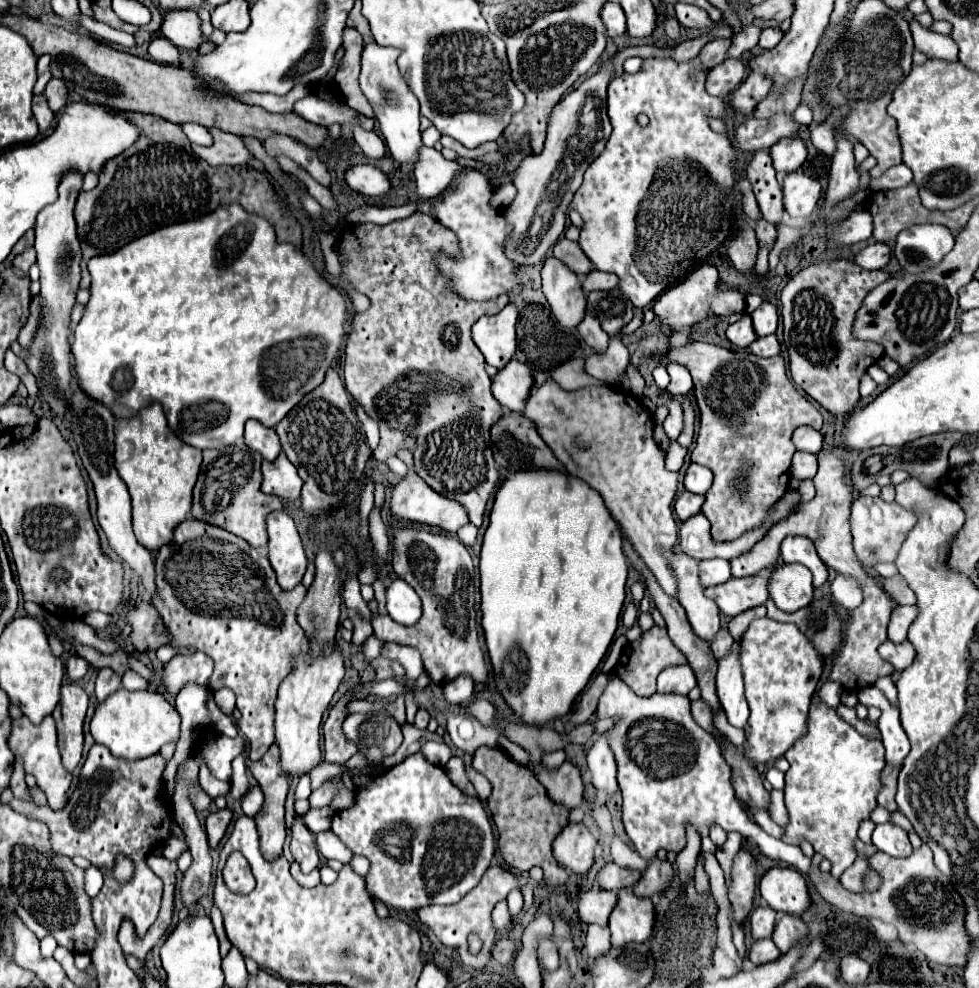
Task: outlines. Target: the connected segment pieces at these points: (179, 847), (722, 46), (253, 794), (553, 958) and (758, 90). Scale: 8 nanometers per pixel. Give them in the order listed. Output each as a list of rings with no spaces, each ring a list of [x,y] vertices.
[[[172,836],[172,838],[166,842],[162,854],[164,854],[168,860],[178,860],[178,856],[180,856],[184,850],[188,850],[186,838],[174,838],[174,836]]]
[[[712,40],[712,42],[708,42],[708,44],[700,50],[700,60],[702,60],[702,64],[704,64],[708,70],[711,70],[716,64],[724,62],[730,44],[732,44],[732,40]]]
[[[254,784],[242,798],[242,810],[246,816],[256,816],[262,810],[262,806],[264,806],[264,794],[262,794],[260,786]]]
[[[542,938],[538,942],[538,960],[546,966],[546,970],[556,970],[558,968],[558,950],[552,944],[550,938]]]
[[[750,72],[748,78],[738,86],[738,90],[732,92],[732,98],[730,98],[732,108],[738,114],[748,116],[756,108],[756,104],[770,92],[770,86],[772,86],[772,78],[760,72]]]

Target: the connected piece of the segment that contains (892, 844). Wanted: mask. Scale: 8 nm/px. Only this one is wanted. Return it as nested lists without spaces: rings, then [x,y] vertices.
[[[878,824],[872,834],[872,844],[894,858],[904,858],[912,854],[912,846],[908,842],[908,834],[896,824]]]

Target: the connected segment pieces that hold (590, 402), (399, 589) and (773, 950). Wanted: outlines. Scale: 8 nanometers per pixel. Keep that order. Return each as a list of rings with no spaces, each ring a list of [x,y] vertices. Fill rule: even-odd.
[[[552,380],[530,394],[524,414],[536,422],[540,436],[566,470],[602,494],[640,560],[656,576],[662,590],[676,598],[676,576],[666,554],[678,544],[678,526],[672,518],[678,472],[668,472],[664,466],[664,454],[652,436],[654,416],[638,398],[612,390],[612,386],[566,392]]]
[[[400,578],[394,580],[386,588],[386,608],[388,608],[388,614],[398,624],[404,624],[404,626],[416,624],[422,616],[420,598],[418,598],[416,590]]]
[[[762,938],[762,940],[756,940],[752,946],[750,946],[750,952],[748,952],[748,958],[754,966],[758,964],[764,964],[764,962],[770,962],[770,960],[776,960],[780,956],[780,950],[774,946],[774,942],[770,938]]]

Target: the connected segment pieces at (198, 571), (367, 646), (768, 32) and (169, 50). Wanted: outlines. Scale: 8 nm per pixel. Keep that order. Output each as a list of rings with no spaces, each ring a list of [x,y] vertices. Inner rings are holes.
[[[184,520],[174,528],[174,538],[170,544],[162,546],[156,556],[156,594],[152,606],[162,616],[170,646],[180,652],[182,648],[194,648],[208,654],[214,660],[214,672],[208,680],[210,690],[230,688],[236,694],[236,708],[240,710],[238,730],[248,740],[248,756],[258,762],[270,744],[274,742],[274,714],[276,714],[276,690],[280,682],[292,670],[288,658],[300,650],[306,634],[296,622],[296,608],[304,600],[306,588],[298,584],[294,590],[282,590],[276,582],[270,560],[252,548],[246,540],[200,520]],[[218,612],[260,612],[256,618],[228,618],[218,616]]]
[[[370,636],[364,642],[364,654],[366,654],[366,658],[378,658],[380,652],[382,652],[382,648],[384,648],[384,642],[378,640],[376,636]]]
[[[764,28],[762,30],[762,34],[760,34],[760,46],[764,48],[764,50],[772,50],[780,40],[782,40],[782,30],[780,28]]]
[[[156,36],[156,38],[152,38],[152,42],[150,42],[150,46],[148,46],[148,52],[150,52],[150,56],[152,56],[152,60],[156,60],[156,62],[162,62],[162,64],[174,64],[176,60],[178,60],[178,50],[176,50],[176,46],[172,46],[166,38],[162,38],[162,36]]]

